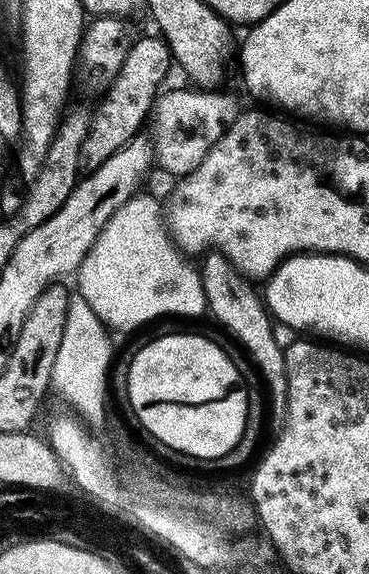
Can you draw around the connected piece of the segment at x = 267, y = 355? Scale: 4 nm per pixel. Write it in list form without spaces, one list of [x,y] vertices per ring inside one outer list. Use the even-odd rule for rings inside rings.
[[[214,251],[208,252],[202,258],[201,276],[204,287],[204,297],[207,300],[206,308],[216,317],[229,332],[235,336],[235,341],[251,356],[253,364],[259,368],[263,376],[266,396],[269,398],[269,411],[276,419],[287,415],[287,376],[285,375],[284,346],[279,346],[275,338],[276,326],[268,313],[258,292],[251,290],[252,282],[244,277],[238,269],[231,266],[229,258]],[[275,328],[275,329],[274,329]],[[271,396],[271,401],[270,397]]]

